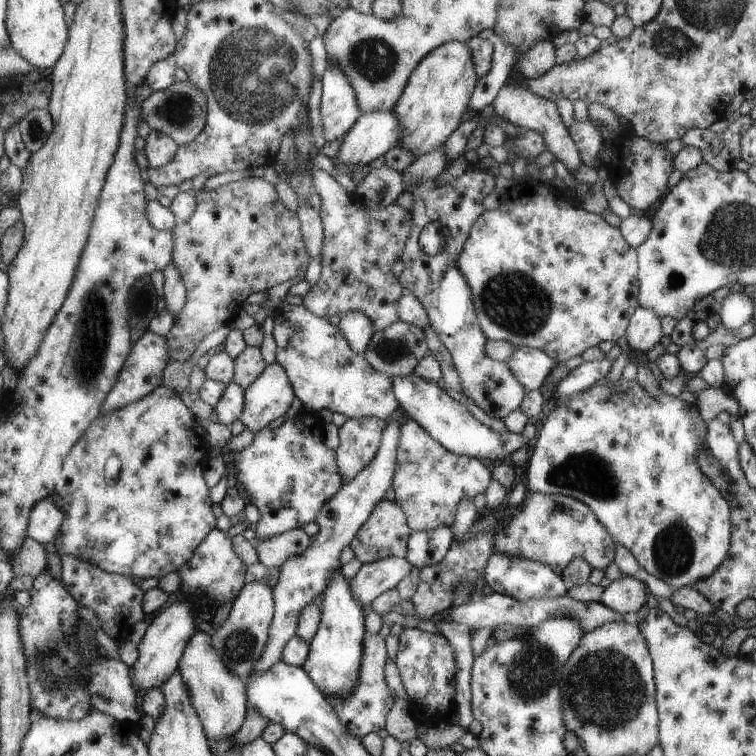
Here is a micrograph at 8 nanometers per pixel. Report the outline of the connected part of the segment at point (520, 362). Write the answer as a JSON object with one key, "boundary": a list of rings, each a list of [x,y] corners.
{"boundary":[[[515,347],[507,356],[507,366],[525,392],[539,389],[545,377],[557,365],[541,350],[530,347]]]}

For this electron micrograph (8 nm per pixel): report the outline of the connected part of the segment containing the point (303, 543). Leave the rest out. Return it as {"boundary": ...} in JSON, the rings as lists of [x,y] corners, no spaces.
{"boundary":[[[293,528],[267,540],[255,539],[255,552],[258,562],[269,570],[279,568],[291,556],[299,556],[308,548],[309,543],[307,534],[302,529]]]}

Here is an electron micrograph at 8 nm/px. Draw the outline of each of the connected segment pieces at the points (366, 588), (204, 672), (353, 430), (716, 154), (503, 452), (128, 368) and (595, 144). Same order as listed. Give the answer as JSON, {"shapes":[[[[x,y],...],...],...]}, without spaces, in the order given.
{"shapes":[[[[389,556],[371,563],[361,563],[361,568],[349,580],[353,598],[361,606],[369,605],[381,593],[393,589],[413,566],[411,562],[397,556]]],[[[196,631],[184,648],[183,657],[177,666],[187,691],[189,700],[203,724],[204,734],[209,744],[223,738],[232,738],[240,730],[248,711],[244,683],[237,675],[231,674],[221,662],[220,654],[212,645],[210,635]]],[[[371,416],[349,418],[338,428],[339,447],[335,459],[343,483],[349,482],[359,470],[373,460],[380,446],[381,432],[387,421]]],[[[739,116],[728,121],[727,128],[719,134],[709,129],[695,128],[686,133],[680,140],[684,145],[697,148],[701,152],[703,163],[707,163],[712,170],[725,173],[735,169],[740,160],[739,138],[752,124],[750,116]]],[[[412,374],[393,377],[391,380],[399,413],[403,417],[414,419],[440,446],[457,456],[480,459],[491,466],[502,461],[505,456],[511,455],[527,442],[520,433],[507,432],[500,437],[497,432],[477,421],[470,412],[467,412],[463,404],[447,396],[440,383],[425,382]]],[[[145,332],[141,338],[133,344],[132,353],[127,357],[123,369],[119,373],[116,385],[109,390],[107,397],[101,404],[100,414],[109,414],[121,406],[129,405],[149,394],[151,390],[161,385],[162,371],[170,362],[168,341],[166,336],[156,336],[153,332]]],[[[573,118],[568,131],[572,136],[573,143],[580,151],[581,163],[596,169],[599,168],[602,164],[598,160],[597,154],[604,146],[604,142],[595,126],[589,120],[578,121]]]]}

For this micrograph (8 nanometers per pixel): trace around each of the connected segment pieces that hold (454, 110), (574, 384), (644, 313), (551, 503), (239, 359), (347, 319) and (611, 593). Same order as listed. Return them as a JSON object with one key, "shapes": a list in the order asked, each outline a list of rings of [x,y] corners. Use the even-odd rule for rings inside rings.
{"shapes":[[[[465,41],[445,42],[430,52],[413,70],[408,85],[393,106],[392,112],[397,116],[397,122],[403,126],[398,144],[403,148],[411,148],[409,152],[415,157],[444,144],[447,136],[464,118],[463,112],[478,78],[476,68],[473,67],[471,48]]],[[[605,356],[601,360],[583,361],[557,384],[551,402],[582,392],[593,386],[601,378],[607,378],[613,363],[613,360],[609,360]]],[[[641,308],[632,315],[629,322],[628,333],[625,334],[625,341],[635,352],[647,353],[650,348],[659,343],[662,336],[660,328],[660,317],[649,310]]],[[[524,491],[523,500],[517,508],[517,512],[509,520],[509,524],[503,526],[492,536],[492,552],[505,554],[509,558],[525,558],[533,560],[537,564],[551,567],[559,575],[573,558],[583,558],[591,569],[604,571],[614,560],[614,548],[612,536],[608,534],[604,526],[593,514],[589,507],[576,499],[559,494],[541,494],[541,492]]],[[[246,346],[232,361],[234,366],[232,382],[243,390],[248,389],[264,373],[266,366],[257,347]]],[[[347,310],[340,315],[337,327],[343,332],[353,352],[362,356],[374,332],[369,316],[365,316],[363,312],[357,312],[357,310]]],[[[622,576],[613,580],[599,596],[602,606],[631,618],[644,604],[648,587],[645,582],[633,578],[633,576]]]]}

